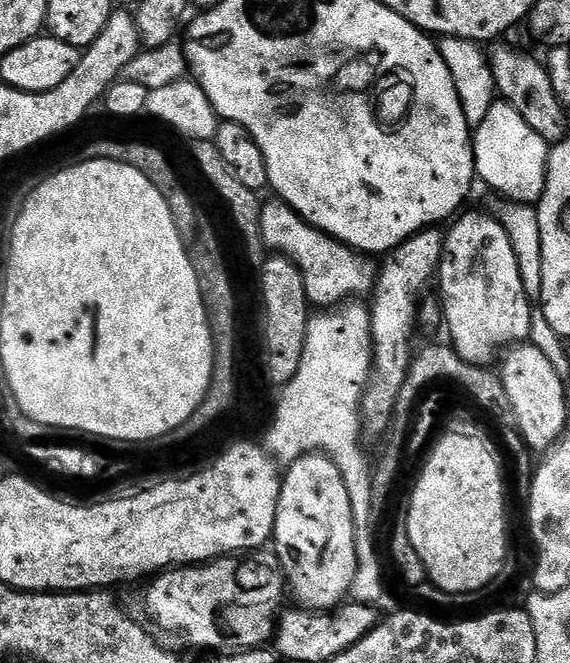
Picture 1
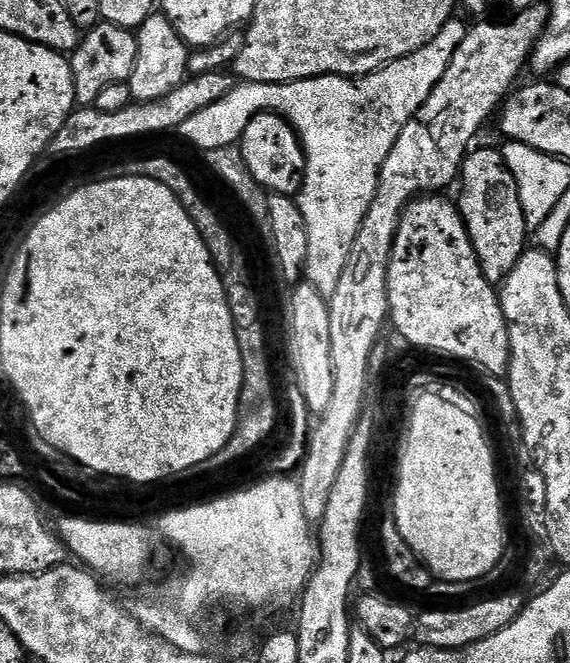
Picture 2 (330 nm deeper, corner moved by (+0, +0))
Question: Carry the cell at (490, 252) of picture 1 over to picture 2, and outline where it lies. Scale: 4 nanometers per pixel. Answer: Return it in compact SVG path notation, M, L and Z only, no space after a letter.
M480 148L469 151L464 158L464 167L462 169L462 184L464 180L464 189L460 192L458 207L460 216L464 220L464 225L468 231L470 242L476 251L478 262L482 266L482 274L489 280L493 286L499 286L504 283L504 279L514 270L518 258L526 250L524 239L529 239L530 229L524 220L522 214L522 202L518 198L518 186L514 182L514 174L504 161L504 153L497 148Z

